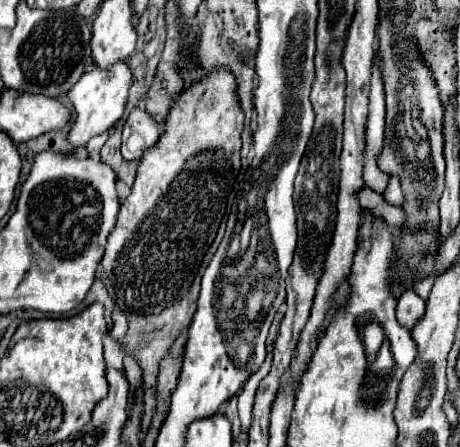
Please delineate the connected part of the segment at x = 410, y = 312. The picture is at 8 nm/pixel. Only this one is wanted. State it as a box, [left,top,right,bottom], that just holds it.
[396,288,424,330]

